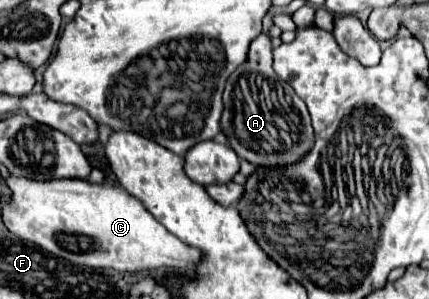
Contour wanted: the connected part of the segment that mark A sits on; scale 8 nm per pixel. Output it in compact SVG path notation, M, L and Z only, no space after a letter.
M262 33L252 41L246 63L228 77L222 101L222 133L228 137L230 147L240 159L258 167L286 167L304 159L308 149L314 147L314 131L304 101L296 97L272 67L272 45L268 33Z

